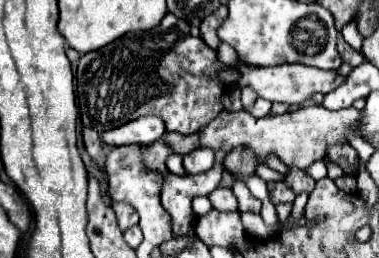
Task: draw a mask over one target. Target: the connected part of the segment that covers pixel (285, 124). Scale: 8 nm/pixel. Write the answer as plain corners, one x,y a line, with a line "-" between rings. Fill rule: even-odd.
305,106
305,108
299,108
295,112
287,112
287,114
281,114
281,116
265,116
265,118
255,120
245,110
239,110
239,112
227,112
225,110
205,130
201,130
201,146
207,146
211,150
225,150
225,152
231,152
237,146
251,146
255,156
259,158
259,162
265,162
267,156
271,152
275,152
287,166
309,168
313,162
323,160
327,156
327,150
331,148
331,144
349,142
349,134
359,136
359,128
355,128
355,124
359,124
359,116
363,116
363,114
357,108
345,108
345,110
331,112
331,110
325,110
323,106

